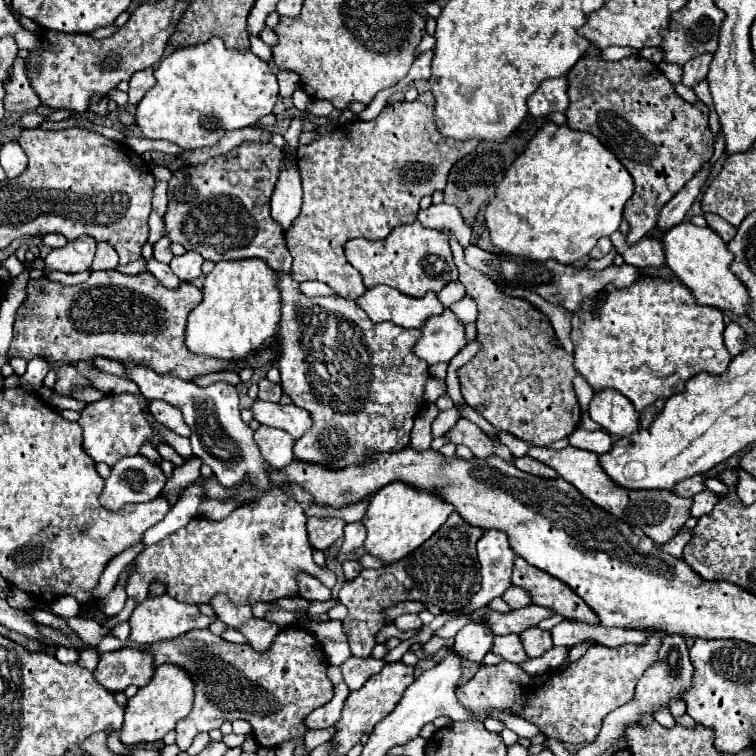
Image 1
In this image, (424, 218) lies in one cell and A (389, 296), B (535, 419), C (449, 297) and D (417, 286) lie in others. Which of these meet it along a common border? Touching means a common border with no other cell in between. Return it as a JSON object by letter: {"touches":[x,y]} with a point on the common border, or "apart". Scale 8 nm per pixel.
{"A":"apart","B":{"touches":[454,236]},"C":"apart","D":{"touches":[427,226]}}

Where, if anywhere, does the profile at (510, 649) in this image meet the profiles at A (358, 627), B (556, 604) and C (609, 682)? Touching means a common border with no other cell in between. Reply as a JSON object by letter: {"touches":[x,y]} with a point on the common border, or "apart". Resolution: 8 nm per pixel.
{"A":"apart","B":"apart","C":{"touches":[510,662]}}

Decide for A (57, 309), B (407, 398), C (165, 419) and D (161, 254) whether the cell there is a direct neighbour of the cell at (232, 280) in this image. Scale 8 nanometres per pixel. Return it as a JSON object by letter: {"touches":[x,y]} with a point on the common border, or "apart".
{"A":{"touches":[205,354]},"B":{"touches":[281,304]},"C":"apart","D":"apart"}

